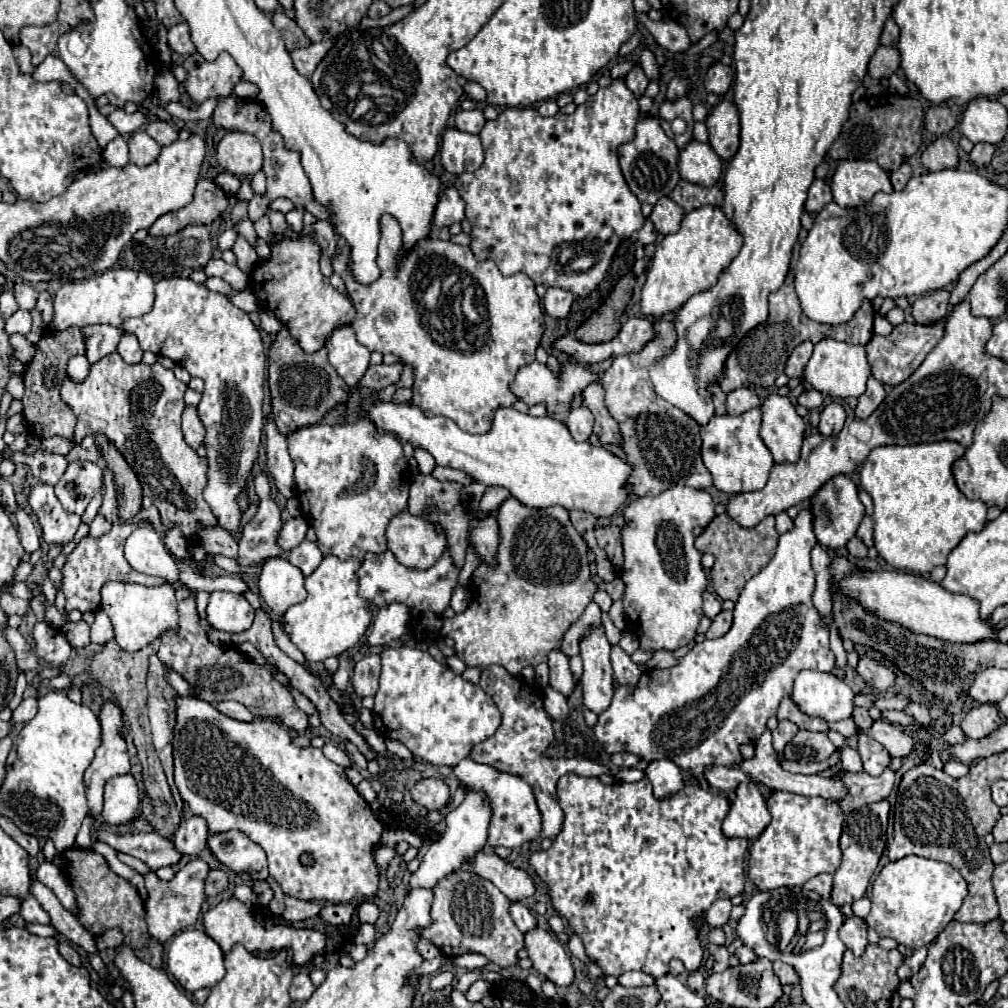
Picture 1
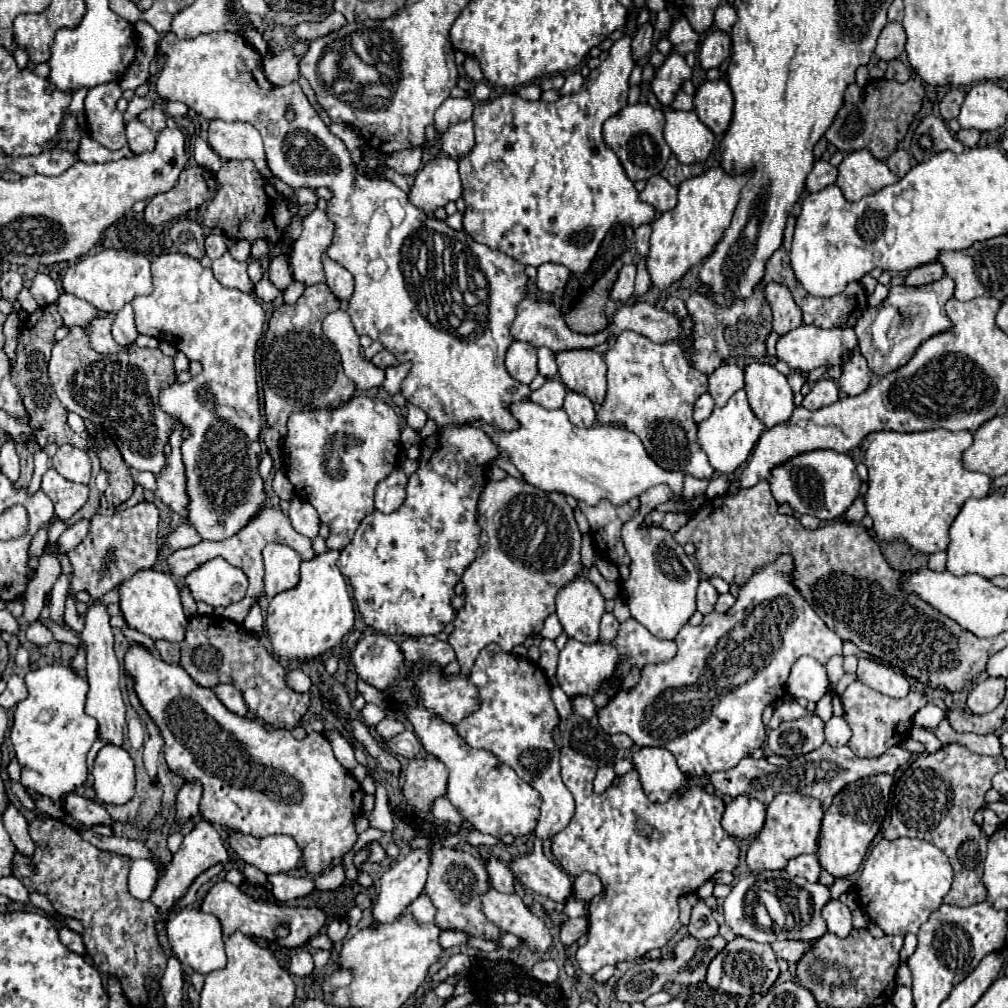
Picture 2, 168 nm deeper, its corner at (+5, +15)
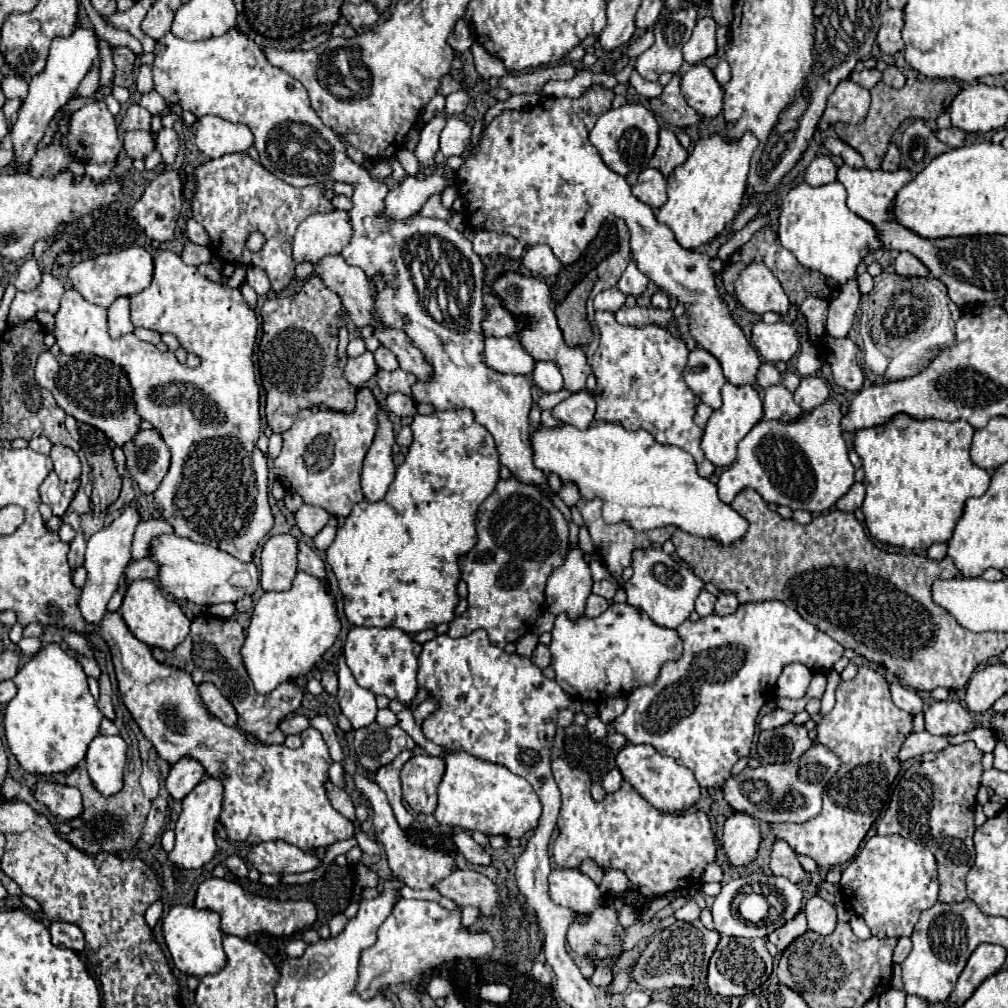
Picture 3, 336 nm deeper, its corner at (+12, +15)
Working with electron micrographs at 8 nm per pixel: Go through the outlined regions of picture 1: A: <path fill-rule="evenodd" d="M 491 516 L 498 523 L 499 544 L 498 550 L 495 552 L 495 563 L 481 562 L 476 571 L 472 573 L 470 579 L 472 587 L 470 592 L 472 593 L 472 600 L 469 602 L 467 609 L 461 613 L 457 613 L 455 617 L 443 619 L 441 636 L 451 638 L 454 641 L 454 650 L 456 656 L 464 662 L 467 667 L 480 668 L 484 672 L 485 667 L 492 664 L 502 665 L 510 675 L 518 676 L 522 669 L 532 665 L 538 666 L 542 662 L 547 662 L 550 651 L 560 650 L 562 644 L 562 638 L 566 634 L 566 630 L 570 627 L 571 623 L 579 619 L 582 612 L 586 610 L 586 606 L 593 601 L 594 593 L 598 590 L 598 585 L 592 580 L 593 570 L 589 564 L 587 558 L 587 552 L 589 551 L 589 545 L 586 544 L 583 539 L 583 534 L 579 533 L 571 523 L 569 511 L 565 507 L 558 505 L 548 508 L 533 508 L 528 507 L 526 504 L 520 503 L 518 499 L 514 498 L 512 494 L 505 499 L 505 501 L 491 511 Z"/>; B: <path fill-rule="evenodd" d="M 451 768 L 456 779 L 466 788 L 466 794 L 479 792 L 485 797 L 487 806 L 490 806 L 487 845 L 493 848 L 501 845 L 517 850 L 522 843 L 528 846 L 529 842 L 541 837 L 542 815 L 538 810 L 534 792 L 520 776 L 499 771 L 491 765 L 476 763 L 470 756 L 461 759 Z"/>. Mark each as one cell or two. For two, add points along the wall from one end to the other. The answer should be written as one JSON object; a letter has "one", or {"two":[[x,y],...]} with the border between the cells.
{"A":"one","B":"one"}

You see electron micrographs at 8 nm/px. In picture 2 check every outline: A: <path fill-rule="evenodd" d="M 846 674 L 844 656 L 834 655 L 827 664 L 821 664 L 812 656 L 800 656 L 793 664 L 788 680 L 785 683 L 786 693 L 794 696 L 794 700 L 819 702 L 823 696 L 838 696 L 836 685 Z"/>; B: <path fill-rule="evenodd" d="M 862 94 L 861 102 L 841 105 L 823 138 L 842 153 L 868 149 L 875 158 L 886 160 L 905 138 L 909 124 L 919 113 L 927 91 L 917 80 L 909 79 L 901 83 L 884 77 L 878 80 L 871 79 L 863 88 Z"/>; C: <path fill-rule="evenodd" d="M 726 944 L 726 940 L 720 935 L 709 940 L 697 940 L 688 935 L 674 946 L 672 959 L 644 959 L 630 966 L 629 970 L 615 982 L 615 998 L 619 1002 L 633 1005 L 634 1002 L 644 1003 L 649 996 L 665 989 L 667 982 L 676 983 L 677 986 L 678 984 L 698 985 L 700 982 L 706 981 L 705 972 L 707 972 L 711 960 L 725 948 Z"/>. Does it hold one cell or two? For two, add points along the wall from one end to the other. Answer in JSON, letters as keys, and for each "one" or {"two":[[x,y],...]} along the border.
{"A":{"two":[[824,664],[829,684],[835,687]]},"B":"one","C":"one"}

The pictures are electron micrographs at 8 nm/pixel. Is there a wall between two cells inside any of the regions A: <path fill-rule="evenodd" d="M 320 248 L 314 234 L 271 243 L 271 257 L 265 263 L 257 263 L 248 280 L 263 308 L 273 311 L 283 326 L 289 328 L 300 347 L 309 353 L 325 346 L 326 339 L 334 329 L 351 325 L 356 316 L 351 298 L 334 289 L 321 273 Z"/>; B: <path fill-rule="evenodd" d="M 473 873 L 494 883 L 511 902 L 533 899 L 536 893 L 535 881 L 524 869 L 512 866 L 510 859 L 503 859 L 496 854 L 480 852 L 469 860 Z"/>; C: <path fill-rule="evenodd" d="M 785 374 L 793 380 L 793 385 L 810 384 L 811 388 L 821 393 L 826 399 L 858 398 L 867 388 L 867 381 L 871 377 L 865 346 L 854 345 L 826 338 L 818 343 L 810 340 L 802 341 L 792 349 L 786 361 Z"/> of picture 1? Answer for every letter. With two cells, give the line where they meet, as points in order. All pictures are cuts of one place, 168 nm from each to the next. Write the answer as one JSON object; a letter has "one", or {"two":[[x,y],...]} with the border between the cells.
{"A":"one","B":"one","C":{"two":[[814,344],[812,352],[802,368],[801,376],[793,380]]}}

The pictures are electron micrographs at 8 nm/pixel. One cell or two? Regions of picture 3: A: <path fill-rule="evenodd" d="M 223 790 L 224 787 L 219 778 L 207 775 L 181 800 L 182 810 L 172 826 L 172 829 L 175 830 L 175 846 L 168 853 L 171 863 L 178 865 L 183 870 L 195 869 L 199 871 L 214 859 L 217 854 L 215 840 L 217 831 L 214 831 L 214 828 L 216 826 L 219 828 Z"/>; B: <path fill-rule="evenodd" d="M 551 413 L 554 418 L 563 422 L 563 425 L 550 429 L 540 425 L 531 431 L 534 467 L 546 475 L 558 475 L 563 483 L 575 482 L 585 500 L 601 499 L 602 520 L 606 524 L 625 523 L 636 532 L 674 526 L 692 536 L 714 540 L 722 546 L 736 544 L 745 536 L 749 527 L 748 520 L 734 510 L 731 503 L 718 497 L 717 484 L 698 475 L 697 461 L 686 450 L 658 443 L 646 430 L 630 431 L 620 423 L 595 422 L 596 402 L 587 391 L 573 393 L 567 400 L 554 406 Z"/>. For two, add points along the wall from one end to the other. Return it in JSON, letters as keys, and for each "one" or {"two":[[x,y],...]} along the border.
{"A":"one","B":{"two":[[594,421],[585,428],[575,427],[569,423],[563,424]]}}

